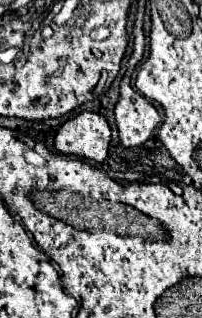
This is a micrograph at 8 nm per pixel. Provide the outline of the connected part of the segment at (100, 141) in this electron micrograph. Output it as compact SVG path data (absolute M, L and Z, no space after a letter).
M83 111L61 125L55 135L55 149L63 155L85 157L103 163L111 143L111 127L105 117Z

